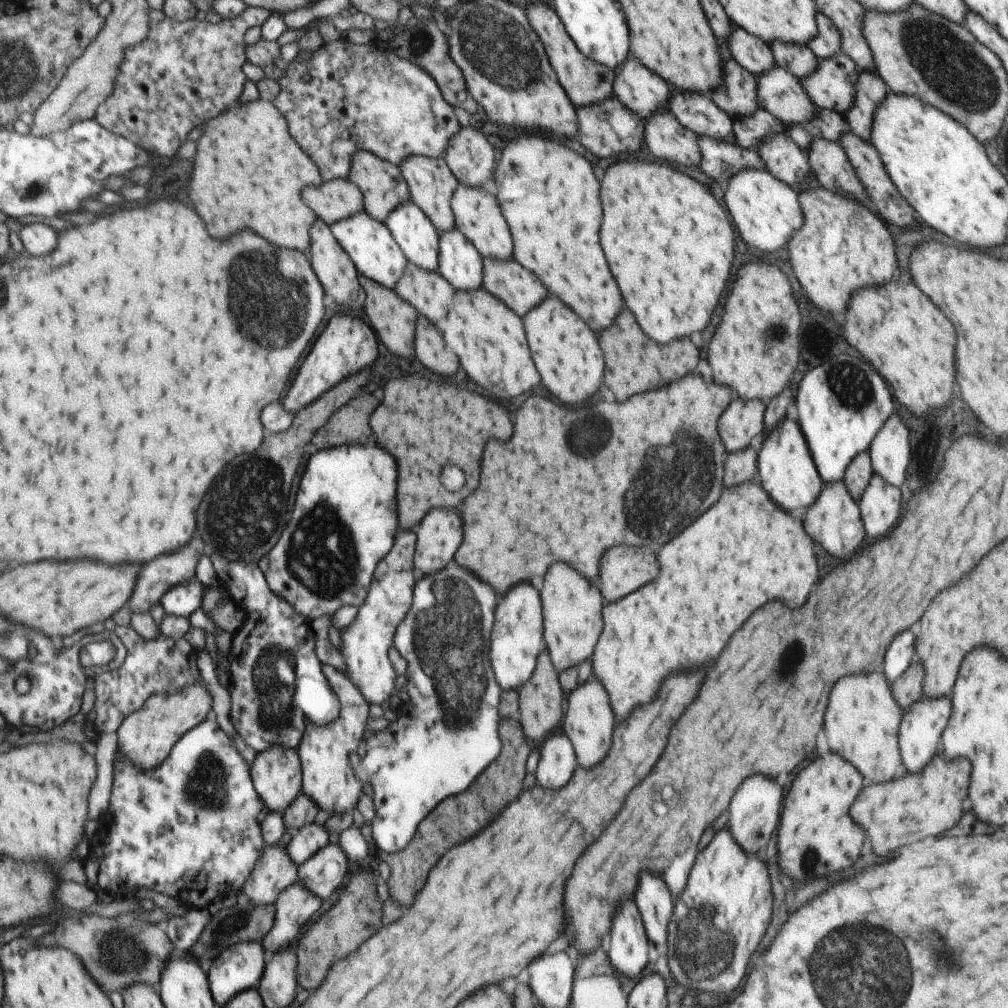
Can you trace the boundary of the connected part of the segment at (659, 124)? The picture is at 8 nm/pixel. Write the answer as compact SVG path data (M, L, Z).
M667 107L659 108L649 118L644 119L643 140L647 150L653 154L653 158L657 158L661 162L665 160L667 164L673 162L675 166L685 166L685 168L699 165L701 155L699 154L696 134L683 128Z

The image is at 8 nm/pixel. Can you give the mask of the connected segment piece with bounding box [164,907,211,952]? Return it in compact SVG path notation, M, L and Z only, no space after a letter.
M190 907L185 916L169 917L164 929L168 932L174 946L187 952L199 942L210 917L208 909Z

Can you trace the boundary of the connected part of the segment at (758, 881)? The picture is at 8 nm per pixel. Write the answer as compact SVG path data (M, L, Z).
M719 830L711 842L701 850L689 870L685 890L672 902L672 915L668 924L666 942L667 966L677 984L709 990L711 994L731 994L745 976L747 960L755 952L771 916L771 880L761 854L747 854L735 844L727 830Z

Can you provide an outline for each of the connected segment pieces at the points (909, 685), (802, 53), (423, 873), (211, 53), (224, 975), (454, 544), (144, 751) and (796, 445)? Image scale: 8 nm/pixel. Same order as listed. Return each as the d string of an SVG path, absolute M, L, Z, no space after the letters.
M915 653L903 674L890 683L891 692L894 693L894 698L901 710L906 711L913 702L917 702L923 697L923 676L925 676L925 672Z
M775 40L769 44L769 48L776 65L787 70L798 80L809 76L817 66L816 56L805 44L797 46L797 44L789 44L789 42L785 44Z
M513 718L503 719L503 756L499 760L493 760L487 766L487 772L471 784L471 788L465 788L458 795L443 799L421 823L410 842L405 844L399 852L387 854L385 861L390 868L389 878L386 880L389 889L389 897L399 906L409 906L413 902L413 896L421 890L425 884L429 868L435 864L437 858L453 848L457 842L463 842L465 838L477 834L481 828L485 828L495 816L501 814L501 810L519 796L521 780L525 776L525 758L529 758L529 746L521 734L519 724Z
M248 7L237 18L222 19L221 22L214 24L204 19L193 18L179 22L168 17L151 22L146 40L137 46L127 48L125 60L121 68L118 68L121 74L118 74L113 94L99 106L95 119L117 136L123 136L133 144L138 144L139 148L147 150L156 159L161 156L178 155L180 148L188 141L191 130L223 114L229 106L238 103L247 84L247 76L243 72L243 66L248 62L243 36L247 34L249 28L262 27L269 16L273 16L273 12L265 8Z
M239 942L239 944L225 948L223 954L214 960L214 964L208 970L215 1002L220 1006L225 1006L241 992L245 992L249 988L258 988L266 972L268 961L268 954L261 942Z
M432 507L417 524L416 532L418 542L414 564L421 576L445 568L457 554L461 542L461 520L449 508Z
M205 682L191 684L175 694L155 694L142 710L130 714L118 730L119 751L129 762L139 764L142 772L157 768L187 732L213 715L212 704L213 696Z
M783 418L773 430L764 434L756 447L756 470L761 488L775 500L775 506L793 516L803 516L807 506L815 502L823 484L822 478L811 460L806 438L794 420Z

